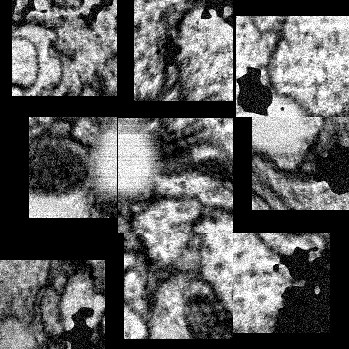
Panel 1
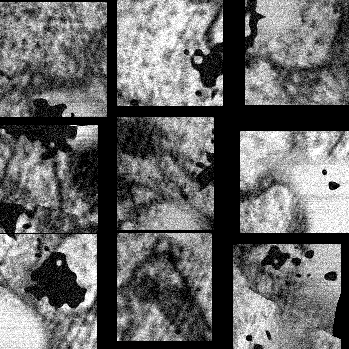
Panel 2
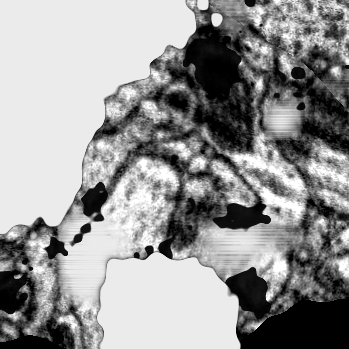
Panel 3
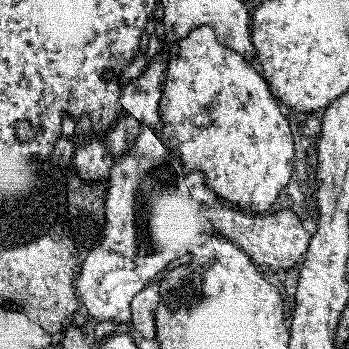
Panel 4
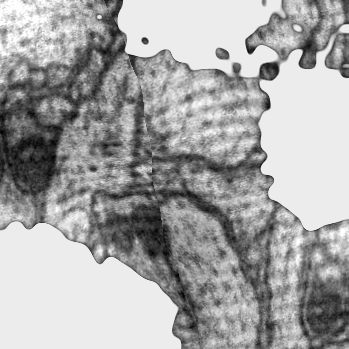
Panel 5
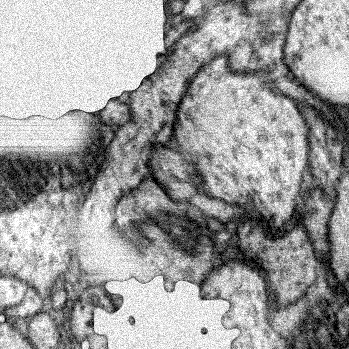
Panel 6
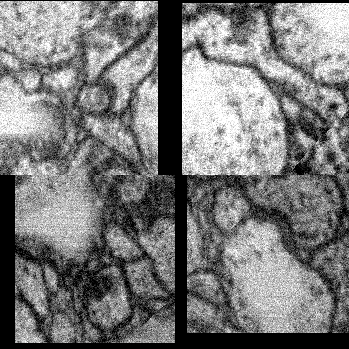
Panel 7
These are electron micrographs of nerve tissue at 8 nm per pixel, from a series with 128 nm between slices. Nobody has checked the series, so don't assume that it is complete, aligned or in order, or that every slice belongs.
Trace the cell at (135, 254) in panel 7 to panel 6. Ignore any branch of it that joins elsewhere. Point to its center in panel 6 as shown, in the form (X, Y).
(257, 41)

